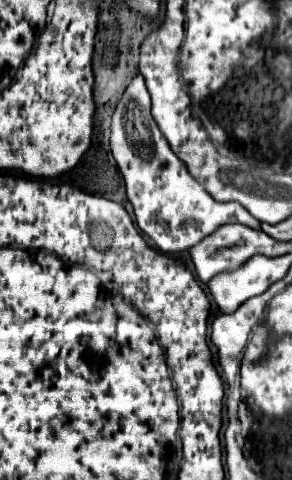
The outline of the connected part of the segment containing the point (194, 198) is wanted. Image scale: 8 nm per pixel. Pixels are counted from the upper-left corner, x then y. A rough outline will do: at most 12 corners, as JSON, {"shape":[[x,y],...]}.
{"shape":[[141,74],[113,112],[111,152],[135,220],[161,252],[231,222],[151,116]]}

